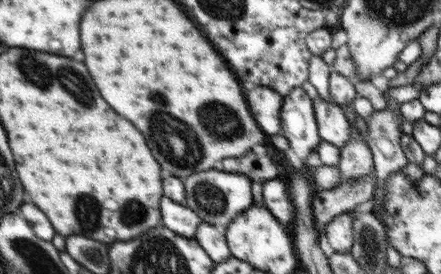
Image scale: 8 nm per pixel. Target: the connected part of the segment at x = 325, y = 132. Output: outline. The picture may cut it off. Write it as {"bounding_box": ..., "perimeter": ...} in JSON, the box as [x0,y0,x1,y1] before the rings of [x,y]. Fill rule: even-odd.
{"bounding_box":[314,99,350,149],"perimeter":[[[318,99],[314,109],[321,139],[342,149],[350,139],[350,123],[344,111],[332,101],[322,99]]]}

